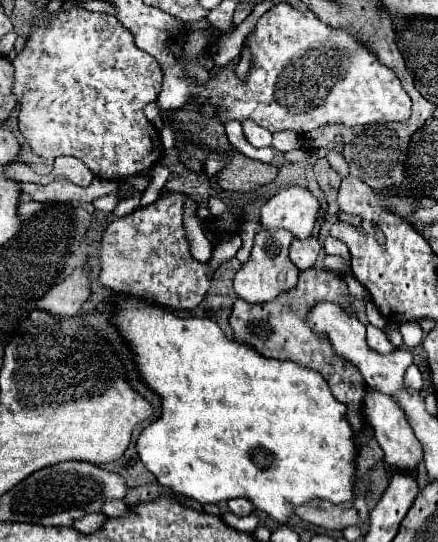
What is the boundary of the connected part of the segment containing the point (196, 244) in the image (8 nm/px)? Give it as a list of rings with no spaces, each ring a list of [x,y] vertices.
[[[186,198],[186,208],[184,208],[184,224],[186,234],[190,242],[192,256],[200,262],[206,262],[211,257],[212,244],[204,236],[198,218],[196,218],[196,202],[192,198]]]

